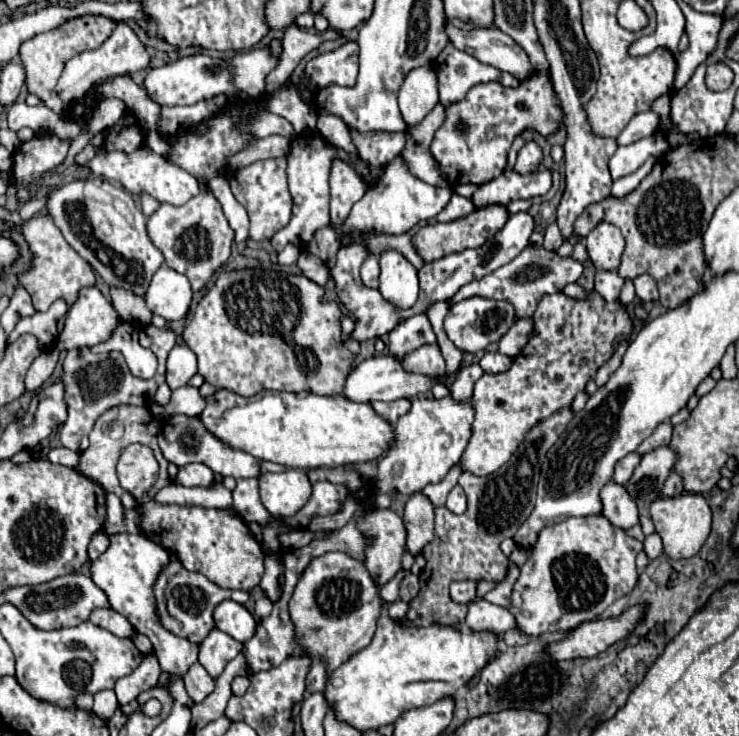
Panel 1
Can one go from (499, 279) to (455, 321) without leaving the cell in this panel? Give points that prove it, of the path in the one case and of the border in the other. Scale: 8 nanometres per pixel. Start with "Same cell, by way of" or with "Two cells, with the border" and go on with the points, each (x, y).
Two cells, with the border (453, 303), (461, 302), (472, 296), (509, 300), (515, 306), (517, 319)

